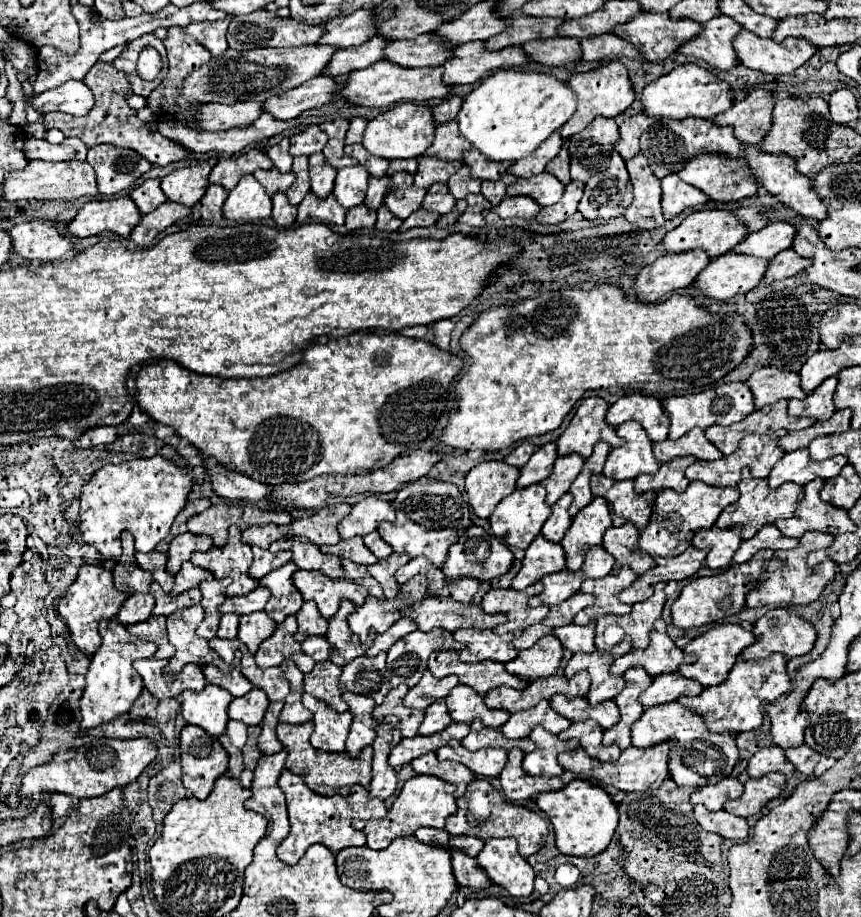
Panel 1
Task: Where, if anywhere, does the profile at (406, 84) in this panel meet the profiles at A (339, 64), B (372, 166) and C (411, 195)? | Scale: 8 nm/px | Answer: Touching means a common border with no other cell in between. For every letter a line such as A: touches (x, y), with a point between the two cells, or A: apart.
A: touches (366, 66)
B: apart
C: apart

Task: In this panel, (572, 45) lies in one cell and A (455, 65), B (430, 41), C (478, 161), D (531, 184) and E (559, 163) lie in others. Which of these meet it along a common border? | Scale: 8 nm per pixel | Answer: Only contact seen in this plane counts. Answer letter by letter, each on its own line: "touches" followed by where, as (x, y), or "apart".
A: touches (525, 54)
B: apart
C: apart
D: apart
E: apart

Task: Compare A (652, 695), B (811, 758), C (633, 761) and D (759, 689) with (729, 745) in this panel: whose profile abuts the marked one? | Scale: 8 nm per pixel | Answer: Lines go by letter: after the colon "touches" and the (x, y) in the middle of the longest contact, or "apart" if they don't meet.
A: touches (661, 704)
B: apart
C: touches (668, 759)
D: touches (704, 719)

